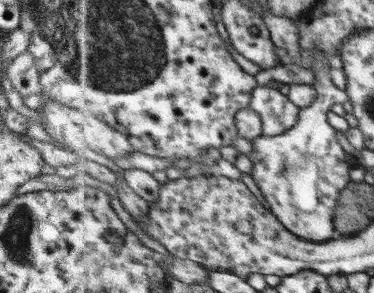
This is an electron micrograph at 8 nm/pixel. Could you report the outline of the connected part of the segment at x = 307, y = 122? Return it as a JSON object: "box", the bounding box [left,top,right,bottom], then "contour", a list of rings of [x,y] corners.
{"box":[248,46,352,243],"contour":[[[317,46],[309,53],[313,52],[316,54],[316,62],[313,63],[312,70],[316,76],[314,86],[318,88],[318,99],[307,109],[301,109],[300,122],[291,131],[286,131],[285,134],[280,136],[263,135],[254,139],[254,151],[248,155],[254,162],[254,174],[252,176],[271,205],[271,210],[279,216],[279,219],[287,225],[288,229],[291,229],[298,236],[309,241],[323,243],[339,235],[335,221],[336,212],[340,206],[340,198],[343,196],[342,190],[352,180],[350,178],[352,164],[348,160],[348,154],[346,154],[342,142],[338,142],[336,132],[339,131],[329,120],[329,115],[330,110],[336,104],[343,104],[352,100],[352,98],[346,89],[342,90],[332,82],[332,74],[330,74],[330,68],[328,68],[328,62],[326,62],[326,52]]]}

